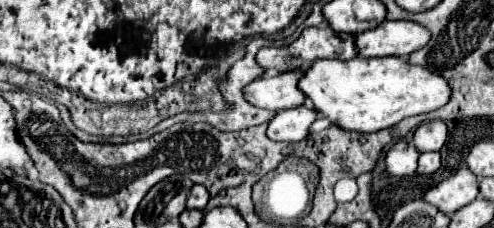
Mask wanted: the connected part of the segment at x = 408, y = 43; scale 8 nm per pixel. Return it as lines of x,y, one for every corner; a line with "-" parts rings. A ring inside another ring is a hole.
384,21
376,29
356,35
358,57
406,57
422,49
430,33
412,21

